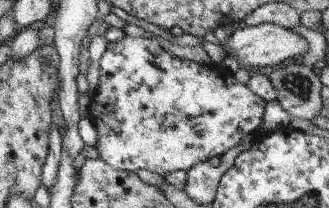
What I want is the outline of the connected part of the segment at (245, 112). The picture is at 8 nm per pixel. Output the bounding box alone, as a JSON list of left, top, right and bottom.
[88,35,266,177]

